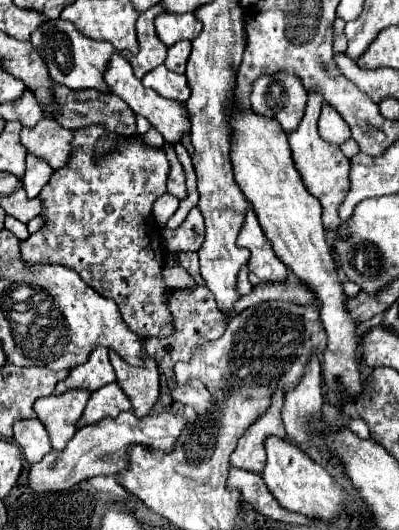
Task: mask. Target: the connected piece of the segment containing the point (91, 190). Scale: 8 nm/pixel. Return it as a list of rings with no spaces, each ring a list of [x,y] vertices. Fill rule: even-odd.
[[[93,124],[87,128],[79,128],[73,132],[73,152],[67,164],[53,172],[47,186],[41,190],[39,198],[43,204],[41,216],[45,224],[39,232],[31,234],[21,244],[21,256],[25,262],[53,262],[65,264],[73,268],[83,282],[95,288],[101,296],[115,300],[125,324],[139,336],[139,338],[163,338],[173,334],[173,318],[167,308],[167,286],[163,280],[163,264],[165,252],[159,244],[159,226],[153,220],[151,208],[153,202],[167,192],[167,174],[169,162],[165,156],[165,146],[151,148],[147,146],[139,134],[135,136],[117,136],[115,148],[103,156],[95,156],[95,144],[99,138],[109,136],[111,132],[103,124]]]

